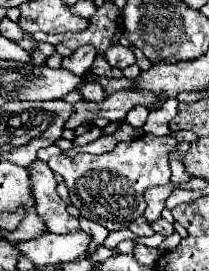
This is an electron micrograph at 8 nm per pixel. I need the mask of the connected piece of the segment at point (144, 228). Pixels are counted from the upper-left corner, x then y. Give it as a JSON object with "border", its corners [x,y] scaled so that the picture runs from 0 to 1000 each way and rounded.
{"border":[[[689,801],[651,808],[651,815],[622,830],[622,852],[632,852],[651,875],[718,875],[718,867],[737,867],[718,823],[708,823]]]}

